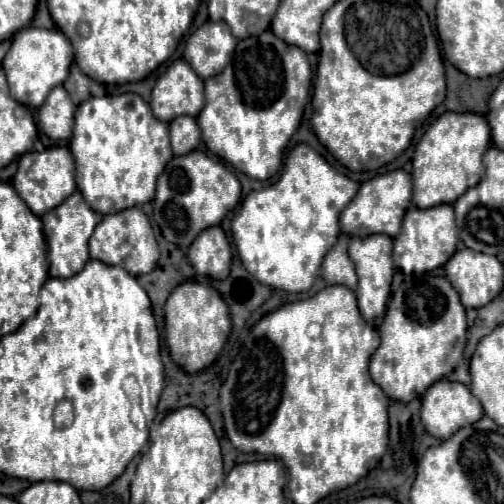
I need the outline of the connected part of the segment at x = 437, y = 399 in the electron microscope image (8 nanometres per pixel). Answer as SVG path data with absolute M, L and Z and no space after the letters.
M441 379L433 383L433 387L429 387L429 391L423 395L421 423L425 425L427 433L431 433L437 439L449 439L455 431L459 431L461 427L467 427L469 423L475 423L481 417L483 417L483 407L479 399L463 383Z

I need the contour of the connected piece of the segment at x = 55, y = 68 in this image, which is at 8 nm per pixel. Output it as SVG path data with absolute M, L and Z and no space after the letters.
M25 27L21 29L11 43L9 53L5 55L1 67L7 73L9 89L15 101L27 107L41 107L45 95L57 85L63 85L69 77L69 67L73 61L73 47L69 39L59 29L39 29L39 27Z

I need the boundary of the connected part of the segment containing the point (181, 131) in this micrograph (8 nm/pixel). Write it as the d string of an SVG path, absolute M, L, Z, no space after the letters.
M183 115L181 119L173 119L169 127L171 127L171 147L175 155L187 155L199 145L201 131L193 117Z

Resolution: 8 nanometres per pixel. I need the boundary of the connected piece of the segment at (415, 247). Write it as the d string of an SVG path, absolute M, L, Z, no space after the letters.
M437 205L431 209L411 207L403 219L401 235L395 237L395 247L393 247L395 267L399 267L407 275L409 273L421 275L433 271L451 259L451 255L457 249L457 241L459 237L457 237L457 225L451 205Z

